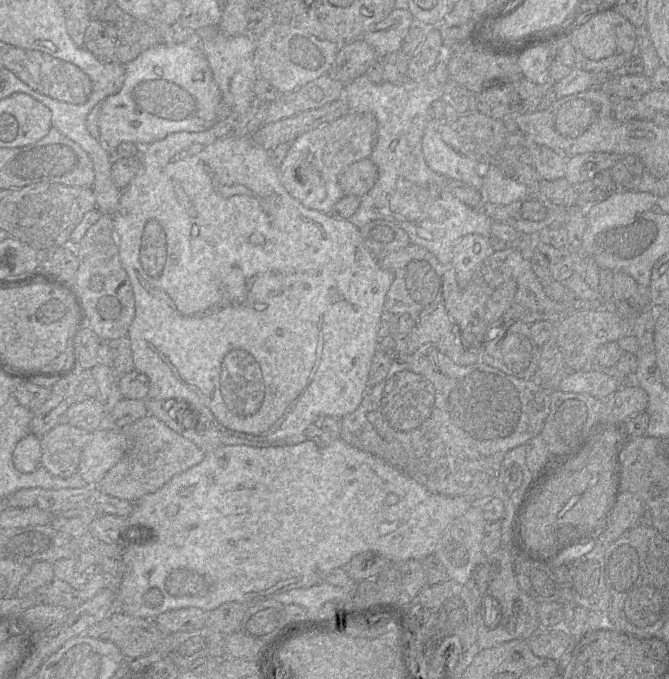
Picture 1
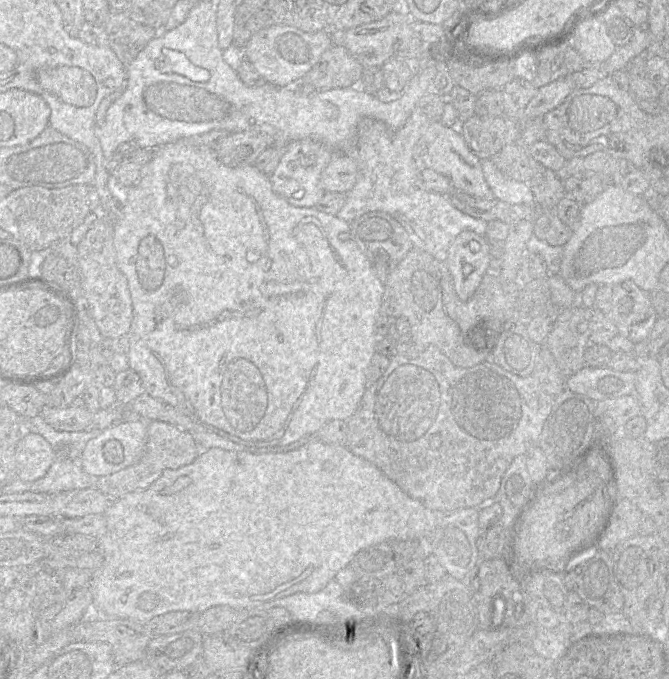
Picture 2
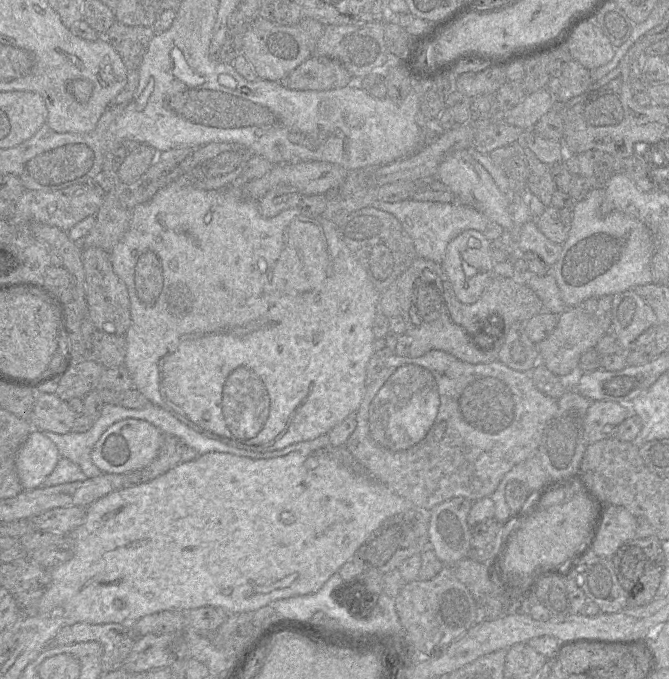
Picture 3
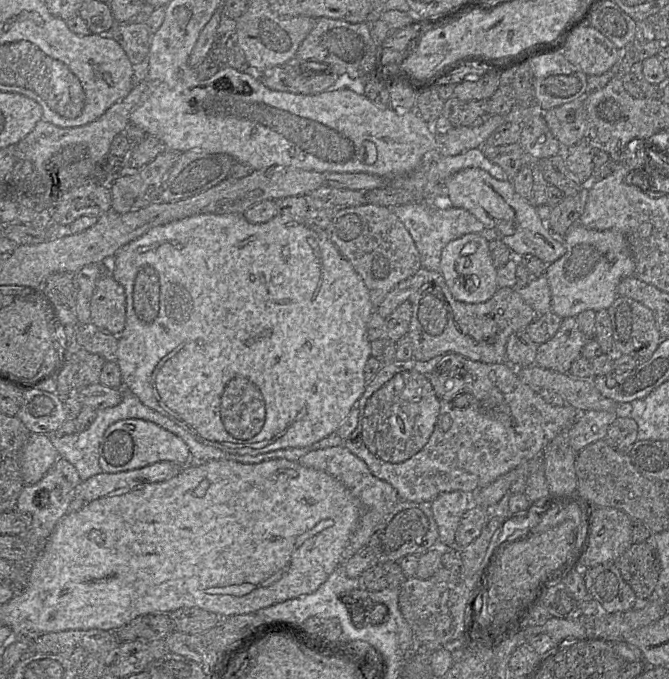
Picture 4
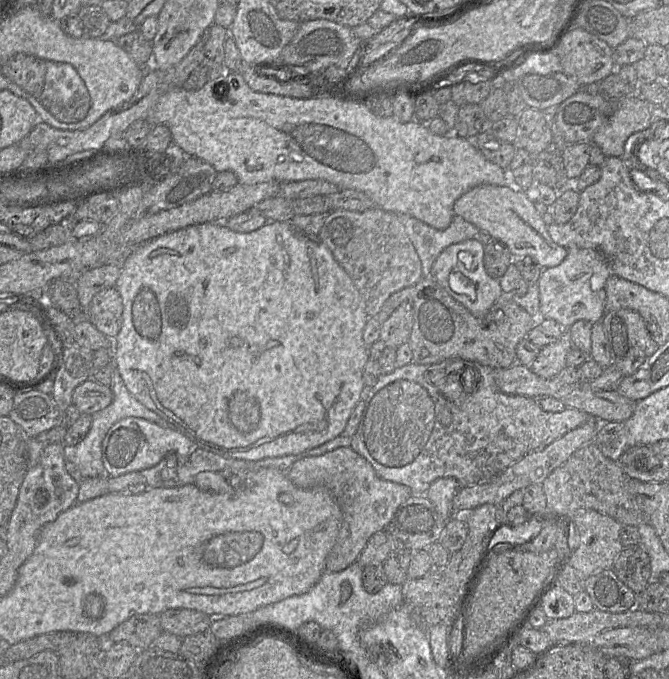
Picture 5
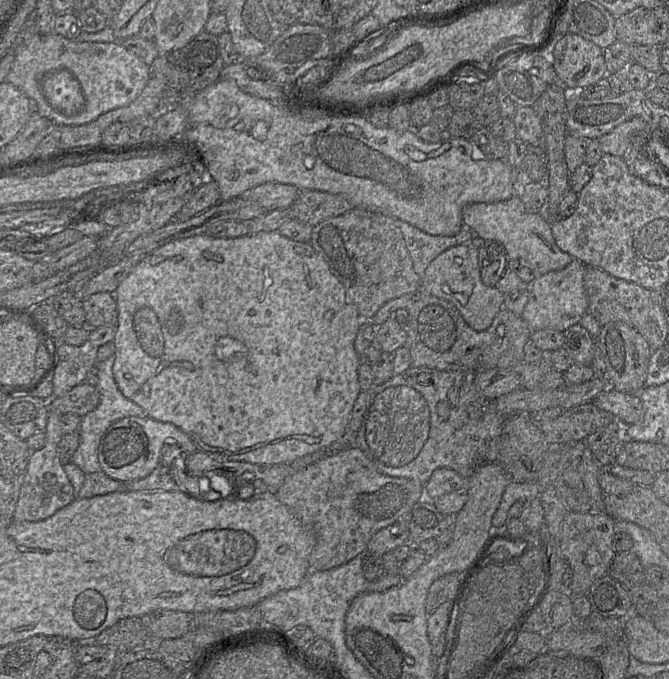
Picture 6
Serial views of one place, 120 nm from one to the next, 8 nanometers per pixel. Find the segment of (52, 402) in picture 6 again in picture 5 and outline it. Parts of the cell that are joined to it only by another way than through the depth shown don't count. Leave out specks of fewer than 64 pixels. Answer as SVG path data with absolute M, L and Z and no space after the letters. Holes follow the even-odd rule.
M91 379L78 385L72 395L74 404L80 413L94 414L111 404L113 392L110 386L102 385Z

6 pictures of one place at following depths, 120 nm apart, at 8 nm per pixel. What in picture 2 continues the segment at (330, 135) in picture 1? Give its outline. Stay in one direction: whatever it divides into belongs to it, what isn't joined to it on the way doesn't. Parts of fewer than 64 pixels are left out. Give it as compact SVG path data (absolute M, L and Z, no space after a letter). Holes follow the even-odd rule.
M310 138L289 143L283 149L281 160L270 176L273 191L293 206L314 207L326 192L321 184L321 175L335 153L338 152Z

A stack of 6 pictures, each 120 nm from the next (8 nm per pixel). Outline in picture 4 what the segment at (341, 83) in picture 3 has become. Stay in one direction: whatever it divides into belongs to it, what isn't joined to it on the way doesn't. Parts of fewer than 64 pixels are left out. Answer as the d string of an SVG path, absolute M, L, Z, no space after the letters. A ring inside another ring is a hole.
M292 63L274 67L257 75L267 88L294 94L320 94L335 84L337 76L333 74L301 74L293 67Z

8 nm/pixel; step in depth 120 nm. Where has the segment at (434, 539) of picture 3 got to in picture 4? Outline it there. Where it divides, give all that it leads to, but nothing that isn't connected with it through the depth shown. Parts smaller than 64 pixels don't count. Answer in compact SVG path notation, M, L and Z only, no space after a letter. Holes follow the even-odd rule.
M462 490L444 492L431 502L433 517L438 527L439 545L455 546L455 532L463 514L472 506L472 493Z

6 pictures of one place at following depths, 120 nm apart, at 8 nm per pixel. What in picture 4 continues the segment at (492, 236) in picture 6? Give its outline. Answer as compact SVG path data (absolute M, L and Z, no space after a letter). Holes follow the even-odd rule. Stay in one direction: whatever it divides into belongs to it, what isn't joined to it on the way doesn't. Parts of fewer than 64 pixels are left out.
M466 168L445 180L440 201L469 211L486 228L494 229L498 239L511 249L514 256L531 254L552 264L566 252L563 237L554 233L550 235L547 225L539 218L536 207L515 191L512 180L500 181L483 169Z

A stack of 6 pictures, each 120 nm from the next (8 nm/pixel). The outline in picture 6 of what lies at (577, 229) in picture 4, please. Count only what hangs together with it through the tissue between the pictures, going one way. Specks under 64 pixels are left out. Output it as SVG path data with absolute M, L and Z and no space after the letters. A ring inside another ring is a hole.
M574 259L561 270L536 276L530 284L528 302L520 315L532 331L554 329L564 332L579 323L588 313L588 300L584 287L585 268L586 265Z

